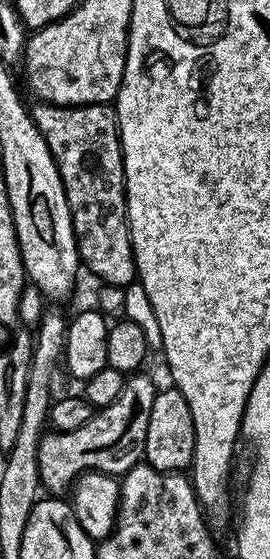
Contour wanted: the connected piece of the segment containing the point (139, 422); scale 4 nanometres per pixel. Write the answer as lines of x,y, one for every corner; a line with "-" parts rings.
138,371
127,376
126,385
120,391
120,395
116,395
116,399
112,399
112,403
101,406
94,416
88,419
88,423
84,423
84,427
76,427
76,431
64,431
63,433
50,431
43,436
42,441
38,444
38,470
43,490
50,489
46,491
54,495
62,495
65,494
62,492
65,489
67,492
84,473
93,471
121,475
143,460
148,435
148,419
152,416
152,403
156,394
153,379
145,377
144,374
145,372

